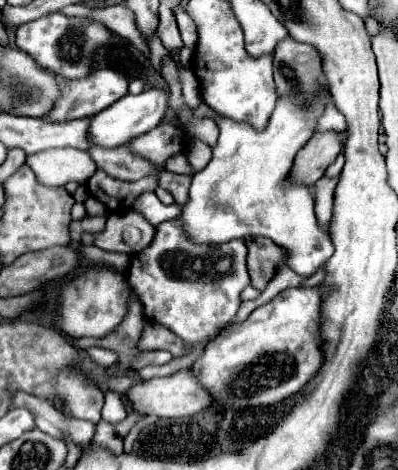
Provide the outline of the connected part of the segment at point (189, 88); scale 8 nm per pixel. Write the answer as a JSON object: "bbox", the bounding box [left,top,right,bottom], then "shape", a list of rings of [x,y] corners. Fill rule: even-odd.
{"bbox":[178,64,202,108],"shape":[[[178,64],[178,80],[182,84],[182,94],[184,94],[184,102],[190,106],[190,108],[196,108],[202,98],[200,98],[200,90],[198,90],[198,78],[194,76],[192,70],[184,68]]]}

